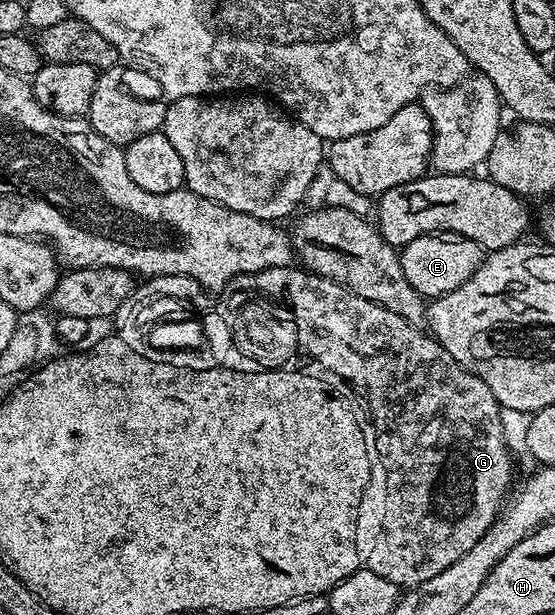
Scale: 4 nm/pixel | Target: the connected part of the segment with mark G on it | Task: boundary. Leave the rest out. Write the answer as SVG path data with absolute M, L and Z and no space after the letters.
M365 300L360 304L362 310L366 310L366 318L370 318L370 328L374 322L374 334L378 340L378 328L380 328L380 346L382 346L382 374L374 378L374 390L372 394L364 397L364 404L370 407L370 416L374 419L374 432L378 437L372 440L372 459L370 461L370 481L362 495L362 501L358 507L358 521L356 522L356 550L361 567L372 570L372 574L380 574L380 578L388 578L388 582L397 584L399 589L409 590L417 586L420 582L428 582L428 578L436 578L440 570L448 570L456 558L464 558L480 538L494 525L496 515L503 505L504 497L507 495L506 487L510 484L510 459L512 453L506 444L508 435L504 427L504 412L498 403L498 399L488 390L488 386L479 376L473 376L467 368L461 368L440 346L433 336L427 334L421 327L409 324L400 314L392 314L392 310L384 310L384 306L377 304L370 306L370 302Z

